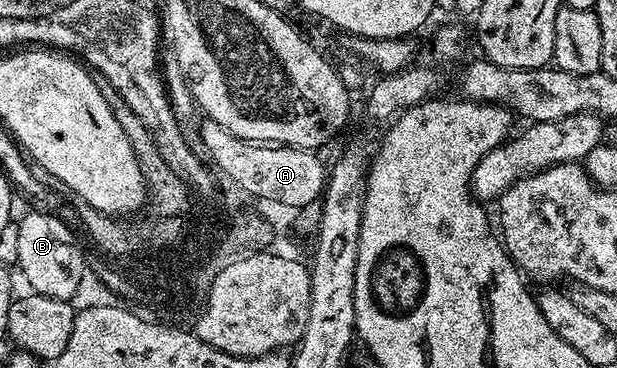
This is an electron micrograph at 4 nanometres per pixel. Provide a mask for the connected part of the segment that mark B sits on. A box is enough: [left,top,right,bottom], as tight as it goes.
[16,210,86,300]

